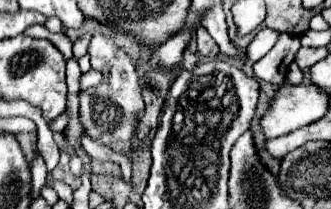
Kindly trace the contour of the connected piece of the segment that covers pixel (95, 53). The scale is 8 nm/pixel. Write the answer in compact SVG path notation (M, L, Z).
M94 35L88 45L88 55L90 55L90 65L92 69L102 73L102 83L80 91L80 123L84 127L84 133L102 145L108 147L122 147L130 143L136 127L134 119L138 119L138 111L144 111L144 101L140 95L140 85L138 85L138 75L134 71L134 65L130 57L118 49L112 39L104 35Z

